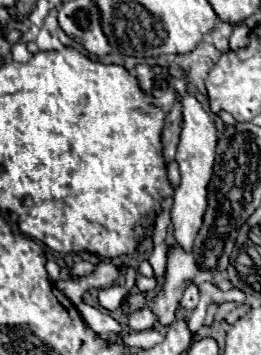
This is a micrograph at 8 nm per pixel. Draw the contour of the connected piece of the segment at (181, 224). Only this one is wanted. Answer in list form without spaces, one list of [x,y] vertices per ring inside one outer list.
[[[184,94],[182,102],[184,102],[184,120],[182,120],[182,134],[180,134],[180,144],[176,152],[182,180],[174,192],[170,220],[174,228],[174,242],[184,250],[192,250],[192,242],[204,222],[204,210],[208,208],[208,182],[212,180],[212,168],[216,162],[218,130],[210,114],[190,94]]]

